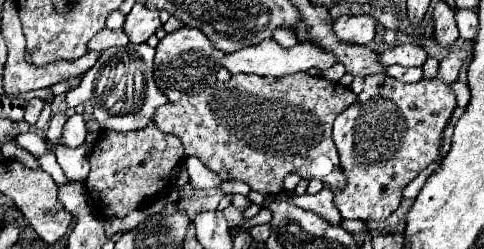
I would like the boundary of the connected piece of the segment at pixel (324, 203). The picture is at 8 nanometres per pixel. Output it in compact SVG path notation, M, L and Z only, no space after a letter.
M328 186L326 188L322 188L318 194L302 194L302 196L298 196L298 194L294 194L294 192L290 192L290 200L292 200L292 204L296 204L296 206L300 206L300 208L304 208L304 210L312 210L312 212L316 212L318 216L322 216L324 220L328 220L330 224L340 224L340 220L342 220L342 216L340 216L340 212L338 212L338 208L336 208L336 204L334 204L334 198L332 198L332 194L330 194L332 190L328 190Z

